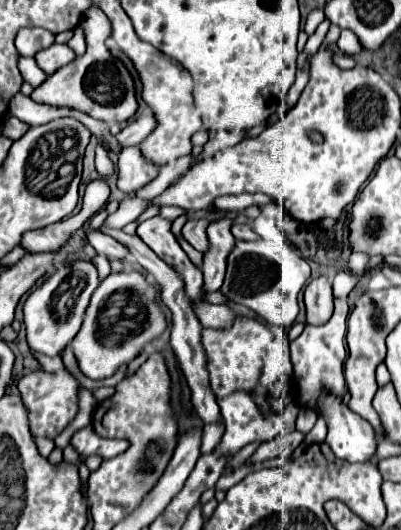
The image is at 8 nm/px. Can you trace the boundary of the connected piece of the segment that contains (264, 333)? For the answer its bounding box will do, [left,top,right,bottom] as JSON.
[202,317,272,397]

